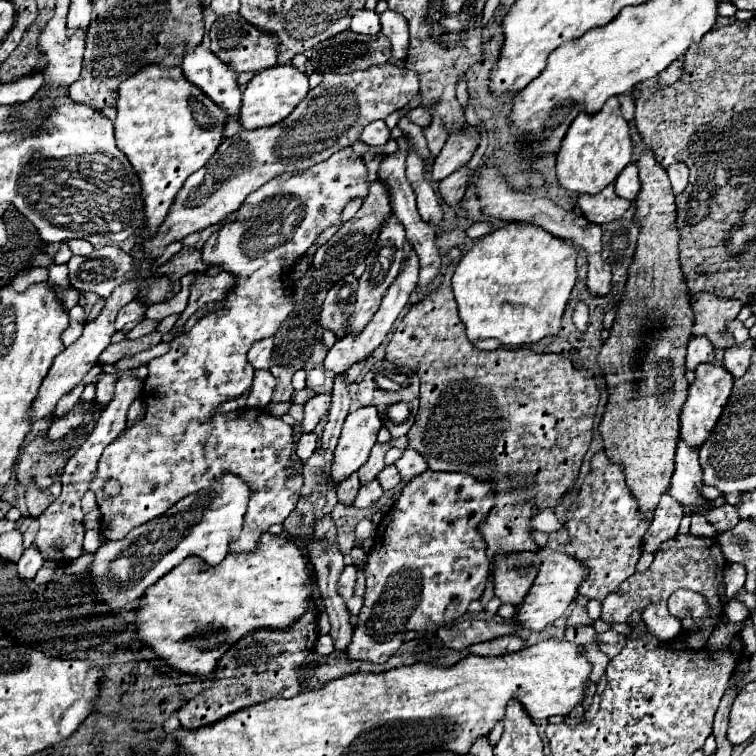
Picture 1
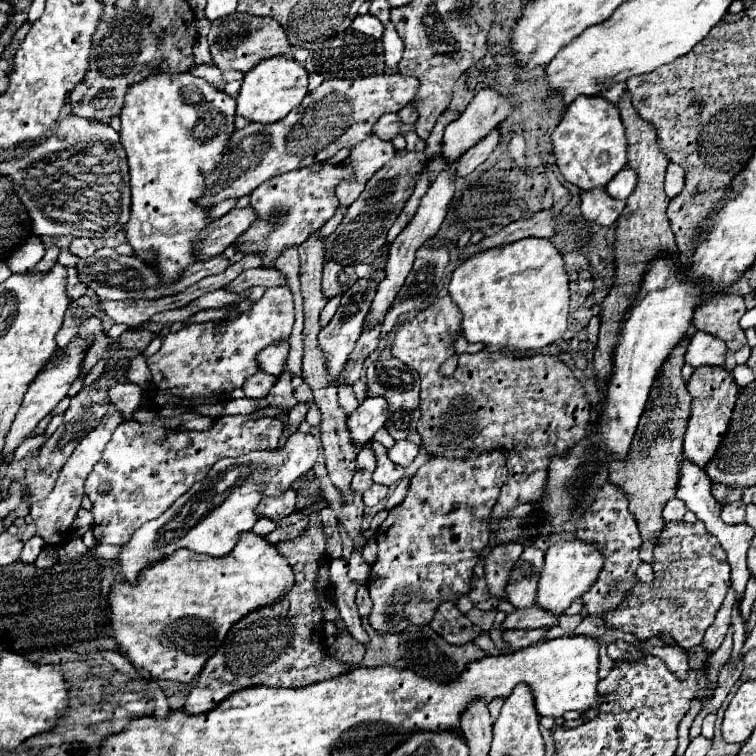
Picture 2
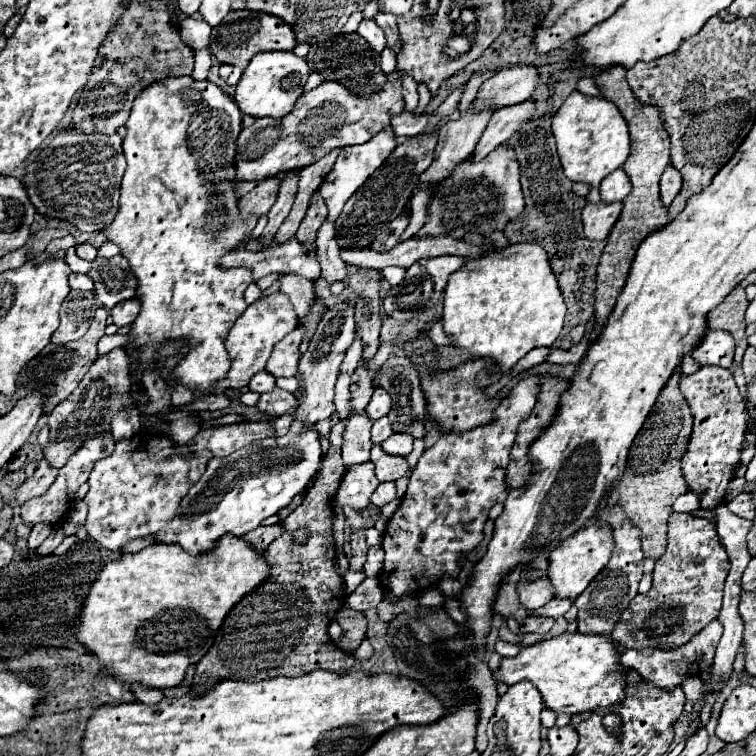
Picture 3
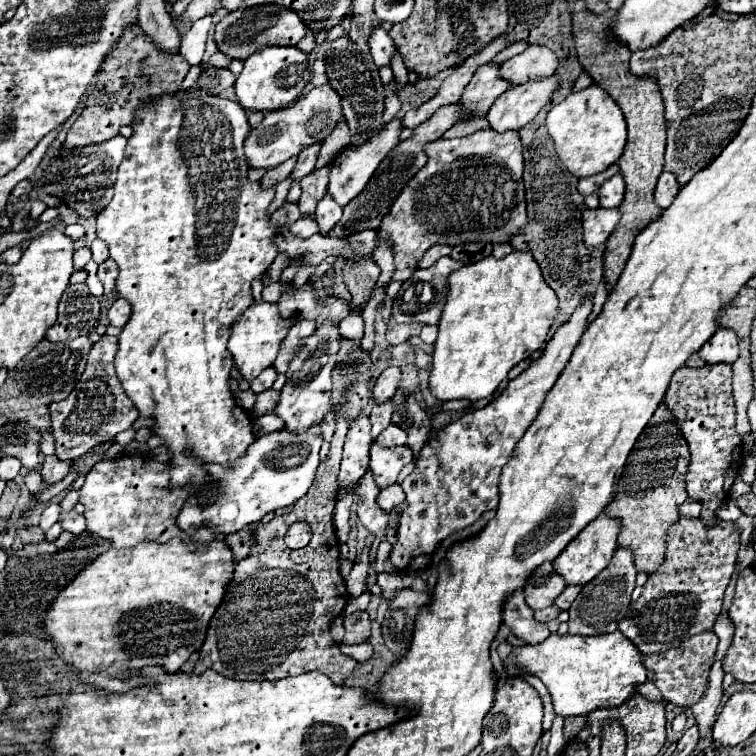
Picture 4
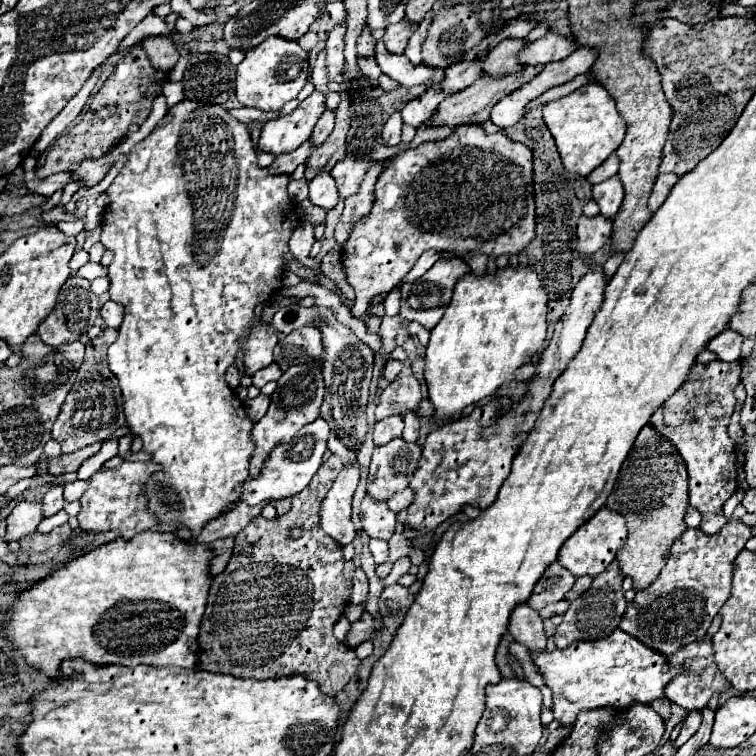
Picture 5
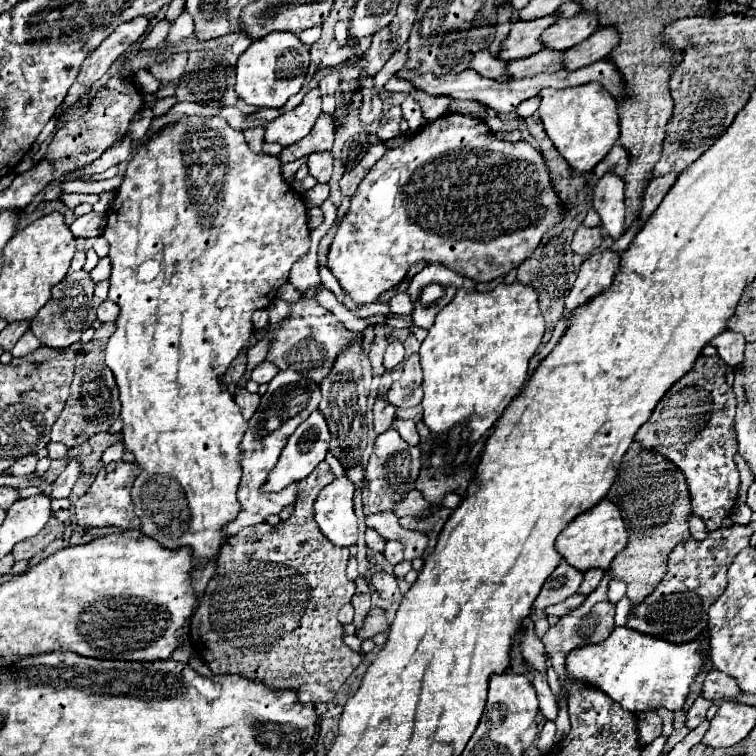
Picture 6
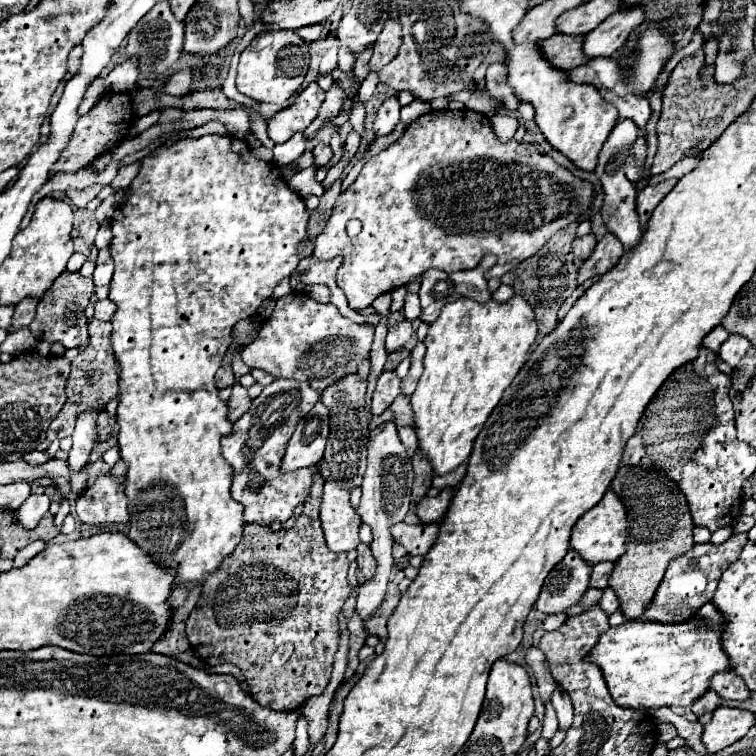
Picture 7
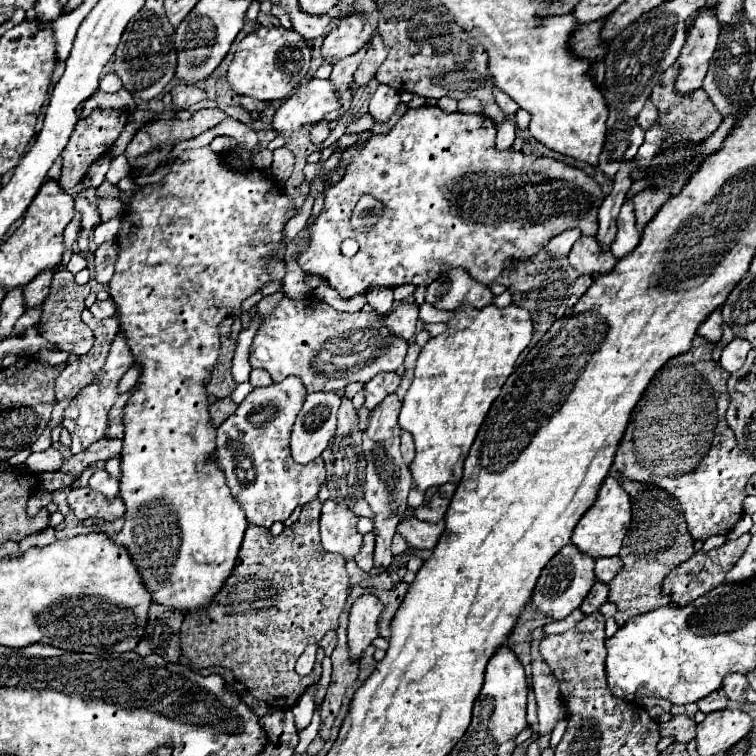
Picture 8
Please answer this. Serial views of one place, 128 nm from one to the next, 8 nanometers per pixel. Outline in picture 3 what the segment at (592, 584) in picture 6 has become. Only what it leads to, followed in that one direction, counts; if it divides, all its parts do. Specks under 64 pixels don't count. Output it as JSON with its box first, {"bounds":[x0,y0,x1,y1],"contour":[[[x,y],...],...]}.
{"bounds":[530,598,574,618],"contour":[[[554,598],[552,602],[544,604],[542,608],[538,608],[536,612],[530,612],[530,614],[534,614],[534,616],[550,616],[550,618],[560,618],[560,616],[564,616],[564,614],[570,610],[570,606],[572,606],[572,604],[574,604],[574,600]]]}

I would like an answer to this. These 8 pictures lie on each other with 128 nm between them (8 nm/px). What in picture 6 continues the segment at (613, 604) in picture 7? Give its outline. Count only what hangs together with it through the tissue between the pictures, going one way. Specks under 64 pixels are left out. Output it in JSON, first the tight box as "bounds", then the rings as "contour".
{"bounds":[608,580,627,604],"contour":[[[610,580],[610,586],[608,586],[608,600],[612,604],[616,604],[624,594],[626,594],[627,586],[622,580]]]}

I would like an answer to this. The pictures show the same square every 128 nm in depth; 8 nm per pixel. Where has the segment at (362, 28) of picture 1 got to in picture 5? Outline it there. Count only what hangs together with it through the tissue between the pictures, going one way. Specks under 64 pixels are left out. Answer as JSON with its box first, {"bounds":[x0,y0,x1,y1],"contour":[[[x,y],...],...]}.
{"bounds":[376,40,444,88],"contour":[[[382,40],[376,42],[376,60],[378,60],[378,66],[382,68],[382,72],[388,74],[392,80],[396,80],[404,88],[412,88],[412,86],[418,86],[418,84],[432,88],[432,86],[438,86],[444,80],[442,68],[432,68],[432,66],[426,66],[426,64],[412,66],[406,56],[388,54]]]}

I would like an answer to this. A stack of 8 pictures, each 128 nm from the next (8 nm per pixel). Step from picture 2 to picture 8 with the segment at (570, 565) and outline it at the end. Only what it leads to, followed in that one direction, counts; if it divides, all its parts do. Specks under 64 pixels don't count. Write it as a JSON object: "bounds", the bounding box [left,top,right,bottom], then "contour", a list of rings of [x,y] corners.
{"bounds":[572,476,632,558],"contour":[[[608,476],[604,484],[600,486],[600,492],[596,496],[596,502],[586,510],[586,514],[580,518],[572,532],[572,544],[580,548],[580,552],[592,556],[592,558],[604,558],[604,556],[618,556],[622,538],[628,532],[632,520],[632,504],[630,496],[624,492],[618,478]]]}

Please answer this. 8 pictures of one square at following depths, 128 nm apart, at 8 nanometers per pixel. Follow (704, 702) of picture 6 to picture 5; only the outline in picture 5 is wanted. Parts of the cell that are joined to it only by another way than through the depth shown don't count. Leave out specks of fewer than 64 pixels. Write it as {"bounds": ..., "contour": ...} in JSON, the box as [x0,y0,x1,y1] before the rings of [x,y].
{"bounds":[676,710,702,748],"contour":[[[692,710],[692,712],[688,712],[688,716],[686,716],[684,724],[682,724],[680,736],[676,738],[676,748],[678,748],[680,744],[684,744],[684,742],[700,728],[700,724],[702,724],[702,710]]]}

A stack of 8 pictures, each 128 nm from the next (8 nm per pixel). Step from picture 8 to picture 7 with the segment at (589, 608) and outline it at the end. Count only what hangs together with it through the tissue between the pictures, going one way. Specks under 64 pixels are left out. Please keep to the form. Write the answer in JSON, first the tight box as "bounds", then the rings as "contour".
{"bounds":[566,588,604,616],"contour":[[[588,588],[588,592],[582,596],[580,604],[574,604],[566,614],[568,614],[568,616],[574,616],[574,614],[586,612],[588,608],[592,608],[592,604],[598,604],[598,602],[600,602],[602,594],[604,594],[604,590],[600,590],[600,588]]]}

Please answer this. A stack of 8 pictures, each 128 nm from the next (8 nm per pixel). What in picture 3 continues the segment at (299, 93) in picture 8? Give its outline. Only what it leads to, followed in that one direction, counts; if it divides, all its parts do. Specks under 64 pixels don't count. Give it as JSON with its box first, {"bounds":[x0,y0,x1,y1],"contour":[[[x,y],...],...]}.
{"bounds":[236,80,404,180],"contour":[[[400,80],[386,82],[380,94],[372,98],[356,98],[352,96],[342,84],[336,82],[322,82],[318,88],[304,92],[296,104],[294,110],[288,112],[284,118],[258,118],[250,128],[244,128],[238,136],[238,148],[236,148],[236,180],[262,180],[268,176],[276,176],[280,172],[292,170],[292,168],[304,168],[318,158],[322,158],[326,152],[338,146],[352,146],[352,144],[364,144],[368,138],[378,134],[380,130],[390,126],[390,120],[404,112],[404,100],[400,94],[402,86]]]}

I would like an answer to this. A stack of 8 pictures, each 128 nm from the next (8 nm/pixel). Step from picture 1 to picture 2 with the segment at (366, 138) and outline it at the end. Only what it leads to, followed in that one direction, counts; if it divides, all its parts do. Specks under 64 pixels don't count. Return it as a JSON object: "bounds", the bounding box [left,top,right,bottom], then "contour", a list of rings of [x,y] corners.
{"bounds":[372,114,402,140],"contour":[[[384,114],[378,122],[376,128],[372,130],[376,136],[380,136],[382,140],[392,140],[394,136],[398,136],[402,130],[402,120],[398,114]]]}

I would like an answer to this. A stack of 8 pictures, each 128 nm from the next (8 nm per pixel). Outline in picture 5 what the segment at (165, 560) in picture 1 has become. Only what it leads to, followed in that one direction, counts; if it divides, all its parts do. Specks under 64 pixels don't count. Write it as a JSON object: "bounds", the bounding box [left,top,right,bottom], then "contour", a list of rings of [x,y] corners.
{"bounds":[240,418,330,506],"contour":[[[316,418],[312,424],[300,428],[300,432],[288,444],[280,444],[278,448],[272,450],[272,456],[268,458],[268,464],[264,464],[264,468],[260,470],[258,478],[248,478],[244,482],[244,492],[240,500],[246,500],[248,504],[254,506],[260,504],[262,500],[280,500],[300,492],[304,486],[310,484],[312,476],[320,468],[322,456],[326,452],[328,436],[330,436],[330,428],[322,418]]]}

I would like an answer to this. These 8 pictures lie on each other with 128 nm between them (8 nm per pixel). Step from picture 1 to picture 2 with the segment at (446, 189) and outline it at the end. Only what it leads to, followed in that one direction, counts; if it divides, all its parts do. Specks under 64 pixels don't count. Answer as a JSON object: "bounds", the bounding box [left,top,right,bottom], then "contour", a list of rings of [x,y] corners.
{"bounds":[458,126,500,176],"contour":[[[498,126],[492,128],[492,132],[488,136],[484,136],[476,146],[472,146],[470,150],[466,150],[458,162],[458,176],[466,176],[470,172],[476,170],[476,166],[480,166],[498,146],[500,142],[500,132]]]}

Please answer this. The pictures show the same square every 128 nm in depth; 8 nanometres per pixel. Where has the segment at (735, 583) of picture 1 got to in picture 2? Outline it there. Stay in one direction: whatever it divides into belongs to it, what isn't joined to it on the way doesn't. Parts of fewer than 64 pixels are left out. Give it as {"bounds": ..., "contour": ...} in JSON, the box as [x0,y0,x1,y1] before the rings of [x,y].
{"bounds":[702,588,736,652],"contour":[[[732,588],[728,590],[728,596],[724,598],[724,604],[720,606],[718,614],[716,614],[716,620],[712,622],[712,626],[706,630],[704,638],[702,638],[702,648],[706,652],[714,652],[720,648],[726,632],[728,632],[728,626],[730,626],[730,614],[732,614],[732,608],[734,608],[734,602],[736,598],[732,596]]]}

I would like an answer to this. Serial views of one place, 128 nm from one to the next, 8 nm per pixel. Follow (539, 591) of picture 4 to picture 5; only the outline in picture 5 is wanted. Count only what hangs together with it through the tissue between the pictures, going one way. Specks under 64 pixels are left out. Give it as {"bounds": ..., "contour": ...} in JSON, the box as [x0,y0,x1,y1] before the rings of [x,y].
{"bounds":[528,562,576,610],"contour":[[[554,562],[548,572],[544,572],[544,576],[538,580],[530,600],[528,600],[528,606],[534,608],[534,610],[542,610],[544,606],[552,604],[552,602],[558,602],[566,596],[568,590],[572,590],[576,582],[576,576],[572,576],[562,564]]]}

